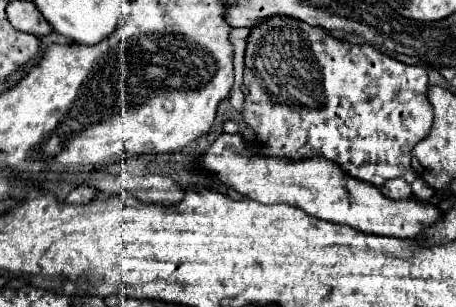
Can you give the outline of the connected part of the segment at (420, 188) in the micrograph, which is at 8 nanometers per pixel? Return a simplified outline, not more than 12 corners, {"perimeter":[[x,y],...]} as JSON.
{"perimeter":[[419,177],[413,181],[413,193],[423,201],[435,195]]}

